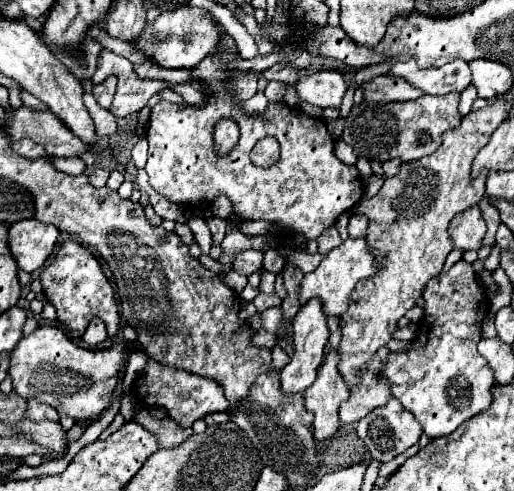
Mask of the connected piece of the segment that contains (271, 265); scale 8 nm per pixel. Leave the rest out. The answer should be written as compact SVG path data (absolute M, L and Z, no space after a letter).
M267 250L263 260L263 270L279 274L283 270L283 258L277 258L277 250Z

